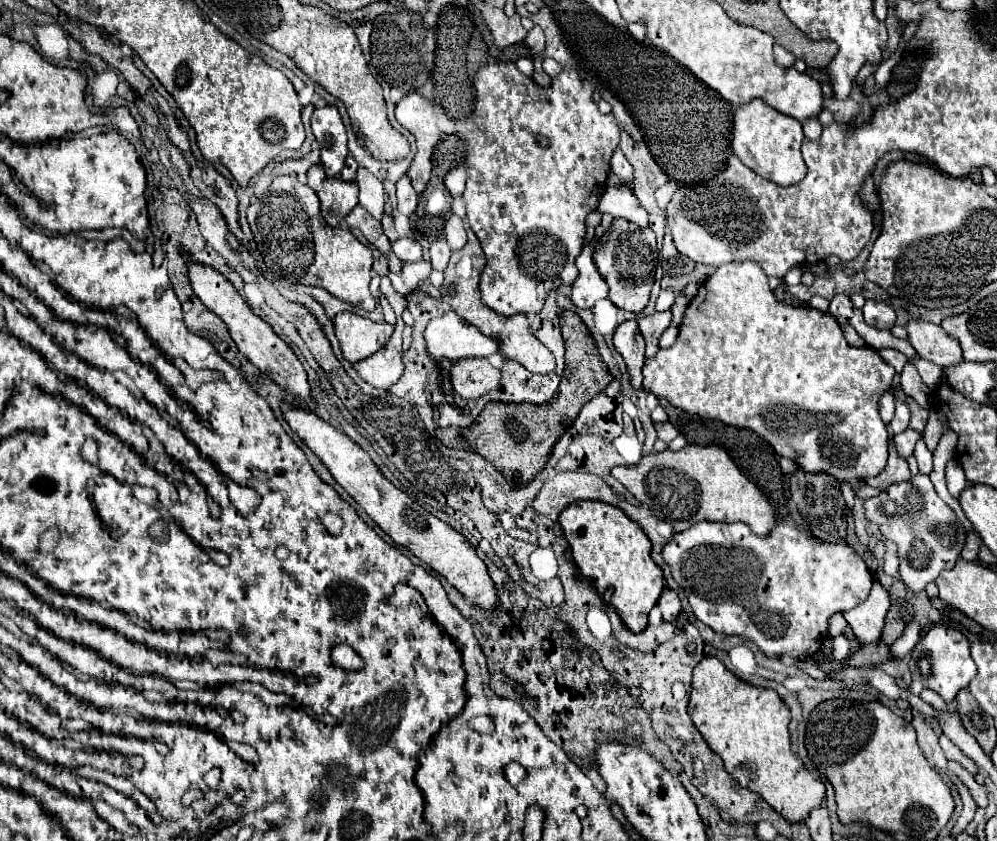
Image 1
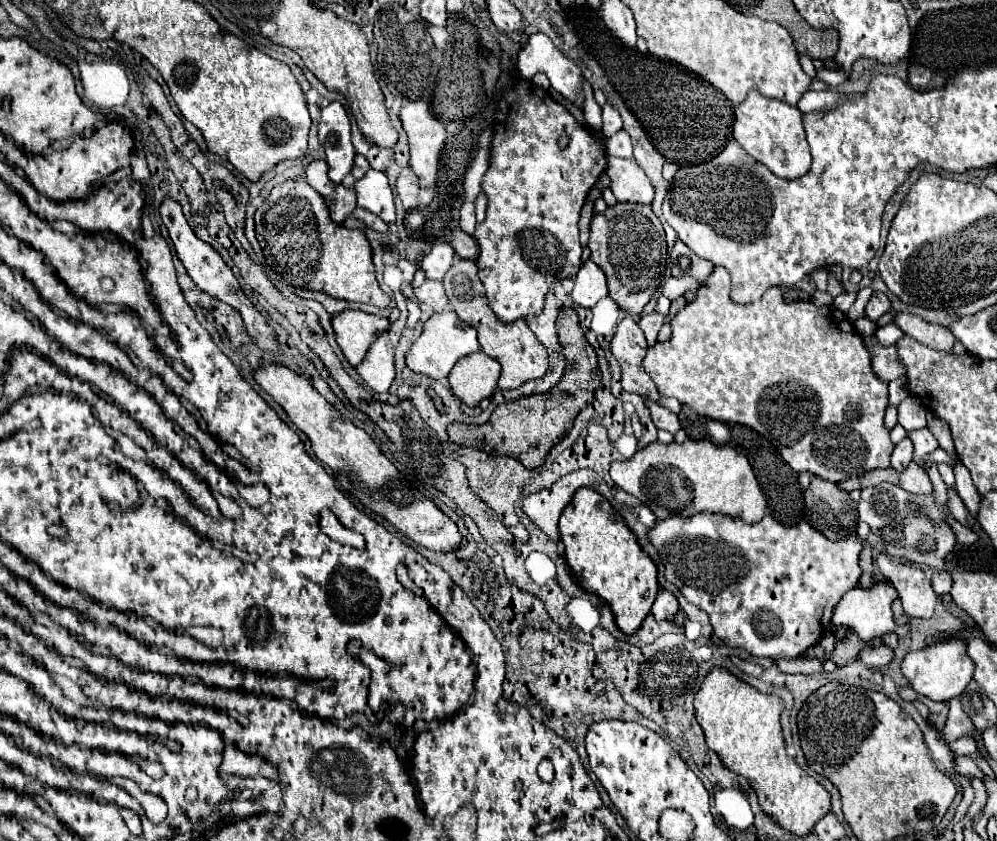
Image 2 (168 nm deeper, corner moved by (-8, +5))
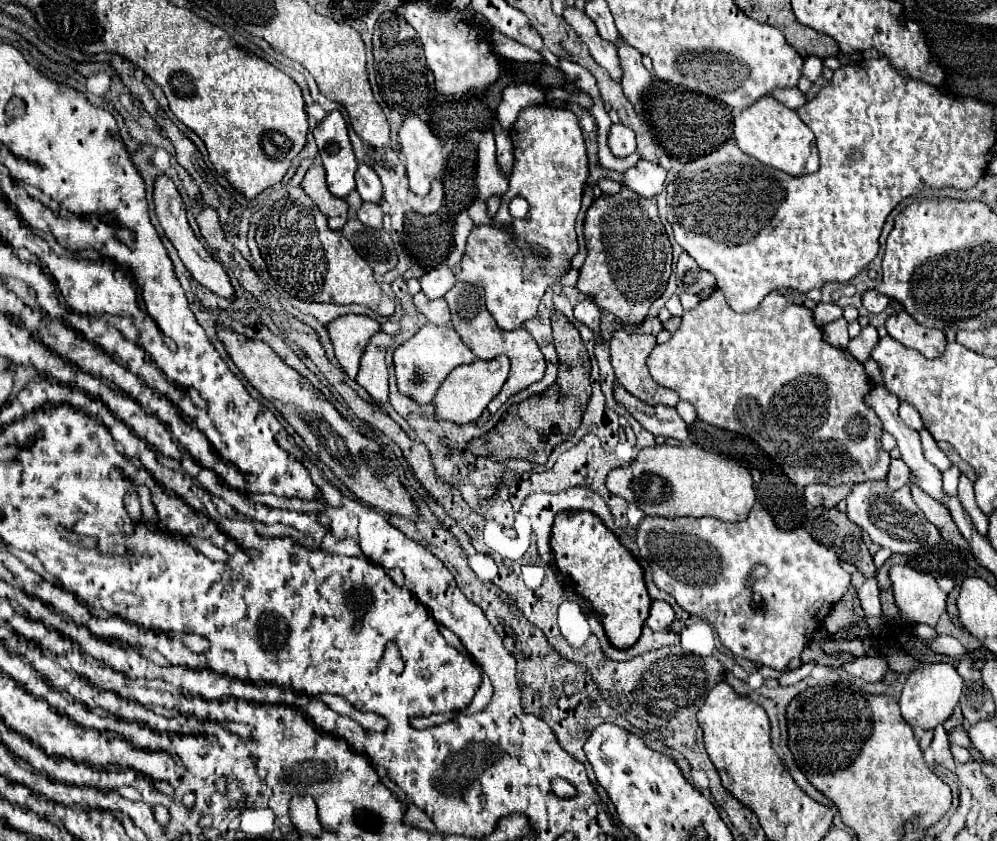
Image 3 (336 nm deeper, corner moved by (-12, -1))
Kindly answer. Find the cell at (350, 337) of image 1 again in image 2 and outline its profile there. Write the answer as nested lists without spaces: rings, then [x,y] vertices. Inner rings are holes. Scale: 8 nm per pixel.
[[[344,310],[332,318],[332,326],[346,360],[352,366],[358,366],[372,342],[388,330],[390,320],[362,310]]]

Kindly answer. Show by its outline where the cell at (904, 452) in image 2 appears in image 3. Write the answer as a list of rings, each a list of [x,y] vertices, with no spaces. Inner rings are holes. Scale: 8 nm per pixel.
[[[900,458],[892,460],[890,462],[890,470],[888,470],[888,478],[886,478],[888,486],[892,490],[902,488],[908,482],[908,472],[910,472],[910,468],[904,464],[904,460],[900,460]]]

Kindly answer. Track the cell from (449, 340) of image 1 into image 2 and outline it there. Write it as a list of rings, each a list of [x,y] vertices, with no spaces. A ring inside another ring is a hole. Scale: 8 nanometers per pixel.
[[[444,310],[440,314],[432,314],[426,320],[422,336],[412,344],[412,348],[406,356],[406,364],[410,370],[414,370],[418,374],[426,374],[430,378],[440,380],[450,374],[450,370],[458,358],[474,354],[478,350],[480,350],[480,344],[478,344],[476,328],[470,324],[464,324],[454,310]]]

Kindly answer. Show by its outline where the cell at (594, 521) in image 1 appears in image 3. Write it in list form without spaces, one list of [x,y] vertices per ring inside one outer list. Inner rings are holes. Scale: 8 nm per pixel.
[[[558,512],[552,524],[550,548],[558,572],[572,578],[576,592],[586,598],[600,616],[610,644],[616,644],[620,650],[636,644],[642,624],[648,618],[650,596],[640,564],[620,540],[590,512]]]

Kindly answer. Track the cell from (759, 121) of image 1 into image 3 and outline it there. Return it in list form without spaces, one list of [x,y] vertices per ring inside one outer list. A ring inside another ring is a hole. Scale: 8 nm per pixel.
[[[762,96],[752,106],[742,110],[734,118],[734,142],[742,152],[754,156],[762,164],[774,166],[792,176],[810,174],[820,168],[818,164],[818,148],[812,130],[798,118],[798,114],[772,96]]]

